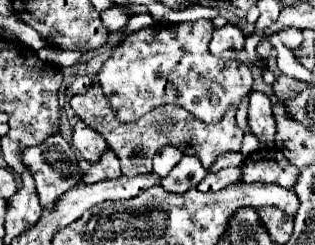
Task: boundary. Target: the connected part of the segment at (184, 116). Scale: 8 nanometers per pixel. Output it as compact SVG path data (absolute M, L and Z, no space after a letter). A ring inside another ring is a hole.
M92 83L86 93L74 95L70 99L70 107L88 127L98 131L106 139L110 149L116 151L122 163L124 175L138 175L138 173L152 171L152 157L164 145L174 145L188 155L196 155L206 169L216 161L220 153L240 151L240 145L242 145L242 131L236 127L236 121L234 121L234 115L238 109L236 105L228 108L222 121L212 125L206 125L200 119L194 119L186 109L180 109L174 105L156 107L154 111L150 111L148 115L144 115L134 123L118 123L106 103L106 97L102 95L102 89L98 87L98 83Z

